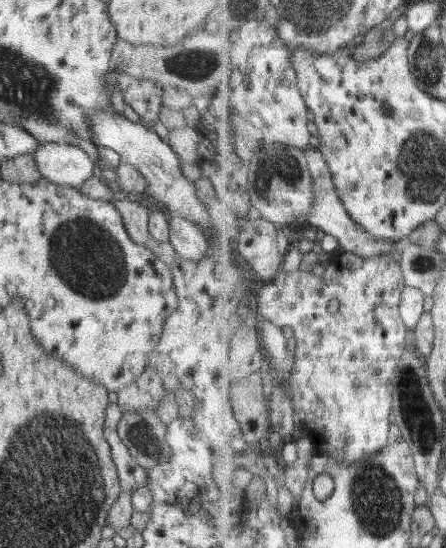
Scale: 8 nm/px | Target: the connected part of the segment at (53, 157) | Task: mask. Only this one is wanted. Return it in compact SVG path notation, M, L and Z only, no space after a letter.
M45 142L32 152L40 175L56 185L80 186L93 178L95 163L77 145Z

